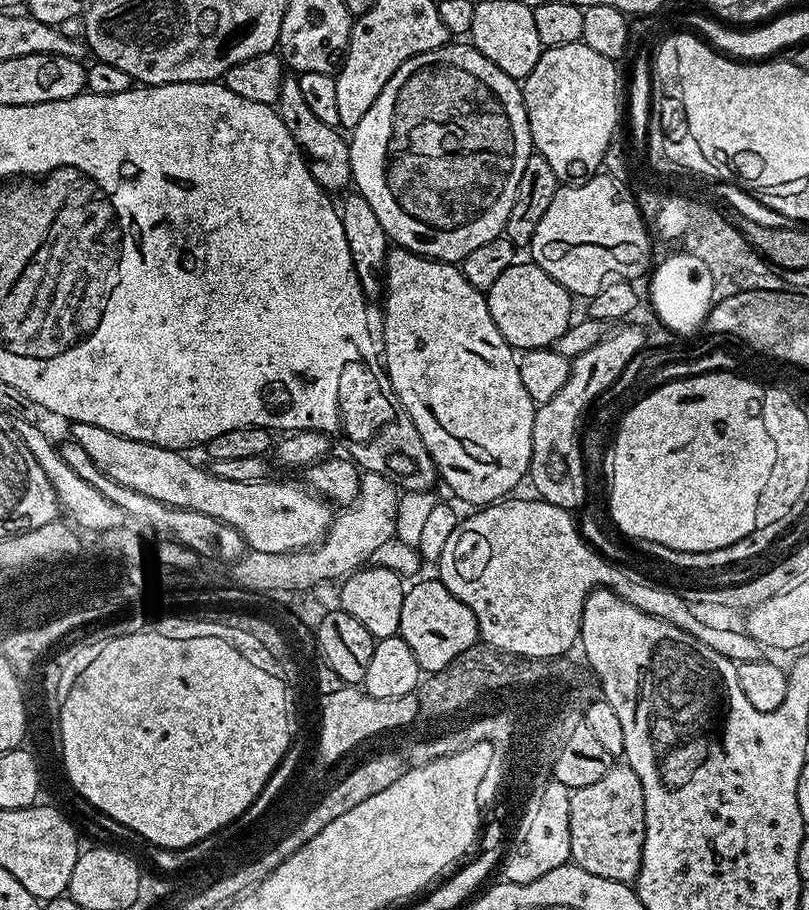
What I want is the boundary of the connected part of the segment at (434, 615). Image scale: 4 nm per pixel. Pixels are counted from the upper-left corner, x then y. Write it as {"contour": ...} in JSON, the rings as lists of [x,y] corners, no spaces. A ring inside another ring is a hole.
{"contour":[[[417,579],[412,585],[417,584],[405,591],[398,635],[406,642],[406,646],[410,646],[410,650],[414,650],[414,658],[418,658],[421,669],[431,674],[450,666],[458,654],[474,647],[478,643],[480,631],[474,610],[470,610],[466,602],[454,598],[454,594],[446,590],[440,579],[422,579]]]}

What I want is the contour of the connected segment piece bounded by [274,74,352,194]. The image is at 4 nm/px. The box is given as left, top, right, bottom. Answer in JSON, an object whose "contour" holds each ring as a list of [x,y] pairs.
{"contour":[[[285,75],[282,82],[282,94],[278,94],[278,102],[274,107],[284,125],[290,130],[292,137],[296,139],[300,151],[310,161],[312,177],[318,182],[318,186],[329,194],[340,191],[343,193],[345,191],[343,188],[352,184],[349,141],[346,139],[345,133],[339,127],[326,126],[326,122],[319,120],[310,111],[310,106],[306,106],[302,94],[302,86],[295,75]]]}

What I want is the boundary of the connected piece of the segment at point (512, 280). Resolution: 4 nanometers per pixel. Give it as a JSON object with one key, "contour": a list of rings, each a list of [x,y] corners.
{"contour":[[[517,262],[511,264],[498,282],[490,286],[486,293],[490,318],[494,318],[494,326],[506,338],[506,342],[516,350],[530,348],[551,348],[562,334],[566,334],[568,325],[573,323],[572,303],[574,297],[546,270],[542,270],[534,262]]]}

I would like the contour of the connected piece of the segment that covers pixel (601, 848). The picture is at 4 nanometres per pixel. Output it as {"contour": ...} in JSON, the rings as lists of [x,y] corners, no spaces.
{"contour":[[[617,763],[598,782],[591,786],[575,789],[570,795],[570,850],[571,863],[590,874],[598,874],[598,878],[611,880],[635,881],[642,862],[642,846],[646,834],[646,802],[642,782],[638,782],[638,774],[629,768],[627,763]]]}

